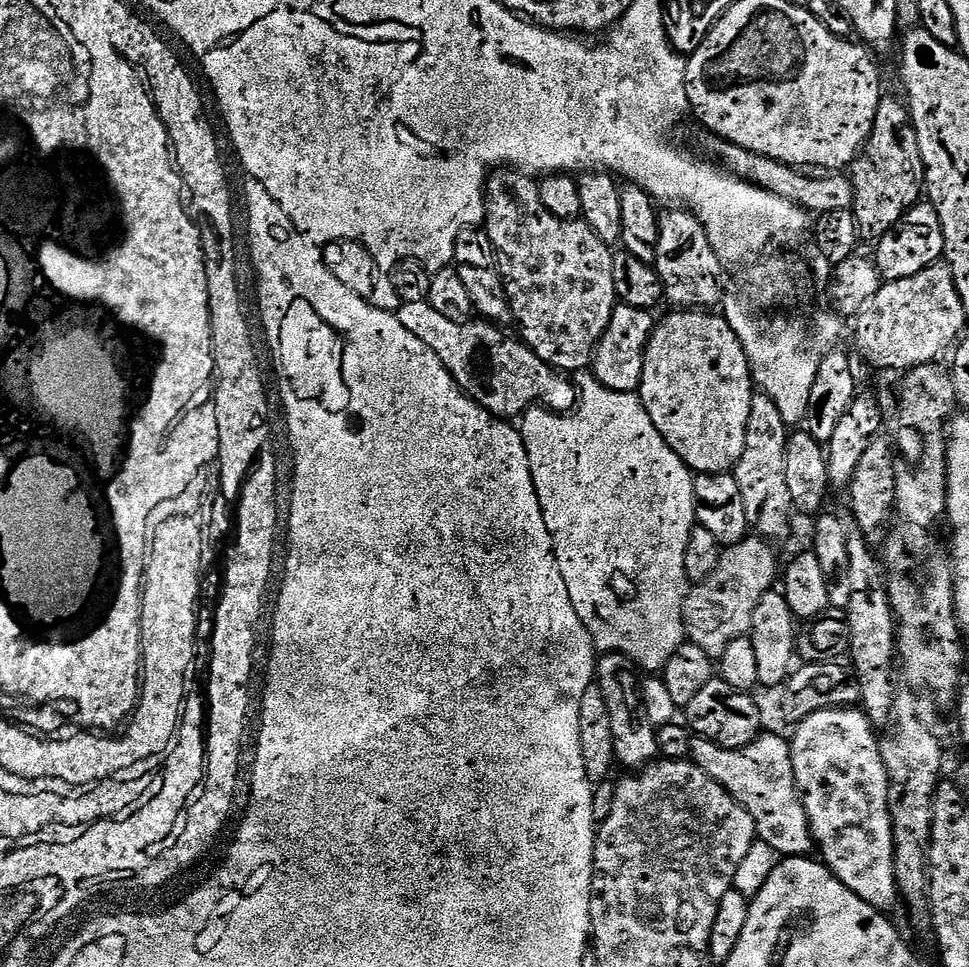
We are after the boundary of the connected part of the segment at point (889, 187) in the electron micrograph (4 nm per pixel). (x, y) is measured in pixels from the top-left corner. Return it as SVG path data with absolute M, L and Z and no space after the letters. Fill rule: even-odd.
M881 95L872 135L850 165L852 189L860 198L874 198L879 192L904 192L904 200L908 200L908 205L913 208L916 203L912 196L920 200L921 195L912 192L912 184L916 184L912 176L916 176L916 180L924 180L924 163L920 161L916 127L911 122L907 103L901 97L899 100L896 96Z

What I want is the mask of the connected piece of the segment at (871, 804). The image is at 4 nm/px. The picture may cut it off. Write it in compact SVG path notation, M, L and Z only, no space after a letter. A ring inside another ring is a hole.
M859 707L810 714L790 736L794 782L808 815L819 859L862 902L891 913L900 891L894 870L894 830L888 809L888 775L874 725Z

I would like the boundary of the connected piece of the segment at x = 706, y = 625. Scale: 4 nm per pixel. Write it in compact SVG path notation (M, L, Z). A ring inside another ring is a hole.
M745 538L739 540L736 544L725 547L720 554L720 561L714 570L714 574L710 574L708 580L703 580L701 584L695 585L685 595L684 609L682 610L682 618L684 619L684 634L691 643L701 647L711 658L719 658L722 650L726 650L726 646L730 642L734 642L734 638L749 635L751 626L751 614L754 608L764 594L769 592L773 587L772 584L777 583L778 568L776 572L776 556L772 553L773 545L763 538Z

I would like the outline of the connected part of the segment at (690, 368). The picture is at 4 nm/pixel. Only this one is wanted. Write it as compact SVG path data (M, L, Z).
M672 310L672 313L665 318L664 321L657 323L652 329L652 337L648 339L648 345L644 350L644 369L642 370L642 382L640 383L640 391L638 393L640 400L646 406L646 414L650 414L650 422L654 422L654 426L658 430L658 434L662 434L662 438L665 442L669 444L683 458L684 463L692 469L693 473L703 474L706 472L732 472L736 467L736 463L742 458L742 450L746 446L746 422L750 418L750 406L752 405L752 397L754 395L754 377L752 375L752 370L748 366L748 359L744 353L744 347L742 342L738 342L738 338L734 334L734 330L730 330L727 320L724 319L723 315L716 314L716 316L711 316L713 313L708 310Z

